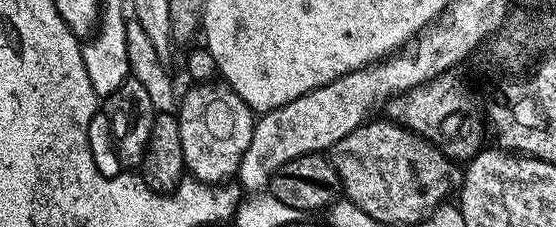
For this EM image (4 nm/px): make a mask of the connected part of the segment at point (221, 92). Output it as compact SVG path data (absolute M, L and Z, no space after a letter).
M202 82L191 89L179 103L183 133L183 153L188 174L198 183L225 185L238 174L255 126L255 113L224 82Z

